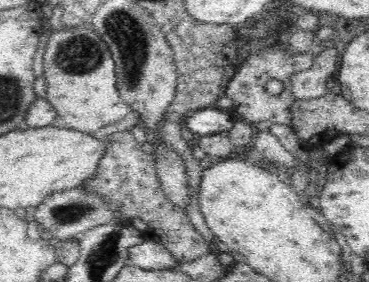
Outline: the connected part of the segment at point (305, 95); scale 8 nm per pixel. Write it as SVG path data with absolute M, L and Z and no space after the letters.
M326 44L326 48L315 56L310 68L294 73L289 78L287 87L295 100L320 98L328 93L326 80L336 70L339 51L338 46L332 48Z

